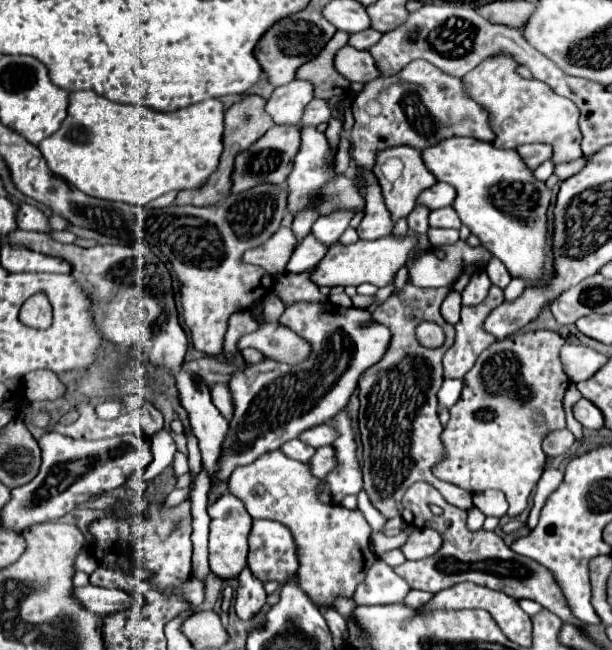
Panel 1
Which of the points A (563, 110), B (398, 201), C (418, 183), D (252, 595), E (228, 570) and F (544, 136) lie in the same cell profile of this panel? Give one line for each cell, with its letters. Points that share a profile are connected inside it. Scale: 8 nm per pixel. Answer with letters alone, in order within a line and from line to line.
A F
B C
D
E

